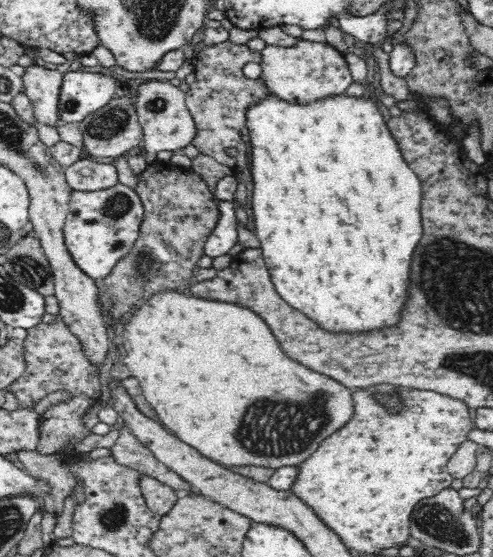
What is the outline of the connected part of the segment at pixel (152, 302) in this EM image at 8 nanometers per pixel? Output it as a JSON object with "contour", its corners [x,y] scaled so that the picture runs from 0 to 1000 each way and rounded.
{"contour":[[[327,519],[304,528],[304,533],[296,535],[294,542],[288,542],[256,575],[247,598],[247,621],[252,623],[247,650],[266,666],[266,677],[284,686],[288,706],[298,722],[318,738],[327,761],[371,794],[460,840],[473,835],[517,835],[560,842],[584,833],[606,835],[609,829],[627,822],[637,808],[643,808],[647,795],[657,786],[692,768],[714,749],[718,738],[714,700],[671,677],[627,664],[609,650],[594,650],[594,645],[578,636],[560,603],[538,575],[529,571],[529,566],[521,566],[505,551],[477,542],[432,539],[391,530],[383,519],[379,522]]]}

